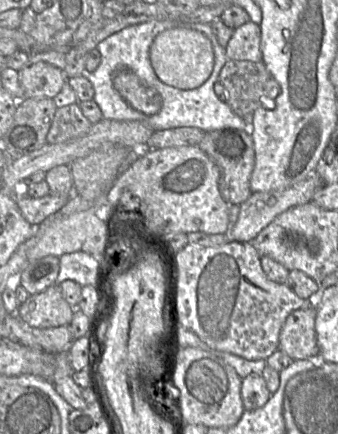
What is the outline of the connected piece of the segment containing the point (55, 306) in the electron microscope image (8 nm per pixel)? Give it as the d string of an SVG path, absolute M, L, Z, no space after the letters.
M58 284L33 294L17 308L17 315L35 328L55 328L70 325L74 307L64 298Z

